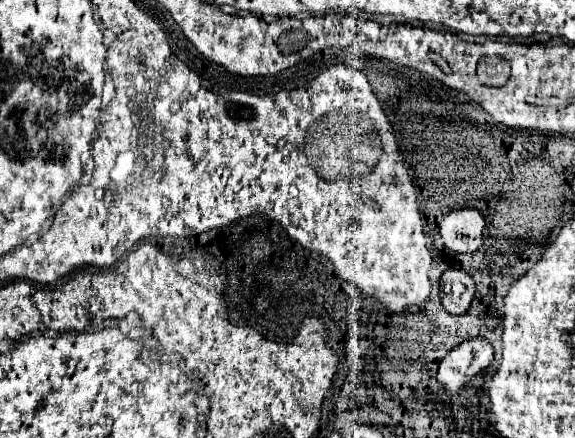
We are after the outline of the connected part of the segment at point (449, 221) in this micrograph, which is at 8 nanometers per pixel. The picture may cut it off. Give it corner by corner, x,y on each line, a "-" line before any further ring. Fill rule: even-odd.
473,208
455,210
445,216
439,230
443,242
453,252
475,252
483,242
483,228
487,220
485,214

